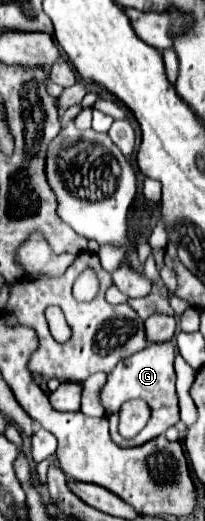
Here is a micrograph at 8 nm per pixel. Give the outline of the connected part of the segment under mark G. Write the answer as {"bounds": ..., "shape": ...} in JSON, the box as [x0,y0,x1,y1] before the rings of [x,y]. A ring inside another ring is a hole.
{"bounds":[99,342,179,448],"shape":[[[163,342],[163,344],[149,344],[147,348],[143,348],[141,352],[121,360],[109,374],[107,374],[107,382],[99,392],[101,404],[105,408],[105,416],[109,420],[109,428],[111,428],[111,438],[117,446],[121,448],[135,448],[141,446],[145,442],[149,442],[151,438],[157,438],[159,434],[163,434],[169,426],[179,422],[179,406],[177,406],[177,394],[175,394],[175,370],[173,370],[173,358],[175,358],[175,348],[171,342]],[[131,398],[143,398],[149,406],[151,406],[151,418],[147,422],[147,426],[131,440],[125,440],[119,436],[117,432],[117,420],[119,420],[119,408],[123,402],[131,400]]]}

